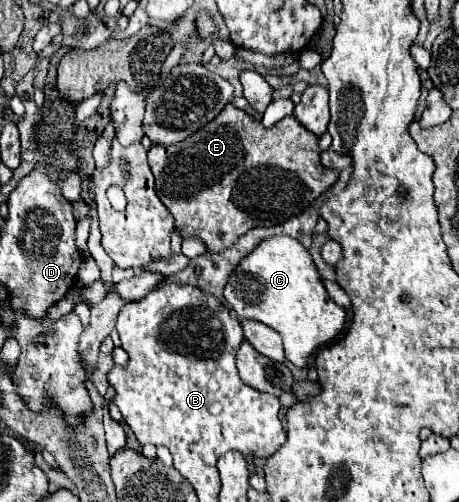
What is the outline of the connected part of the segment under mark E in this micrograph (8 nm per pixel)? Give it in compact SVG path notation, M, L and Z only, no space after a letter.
M227 103L227 107L207 127L185 141L177 145L153 143L149 149L149 165L155 175L157 195L173 215L179 235L183 239L201 239L209 253L229 249L229 245L235 245L249 229L273 227L299 215L339 179L337 169L325 169L321 165L319 137L309 133L309 129L305 129L293 115L267 129L231 103Z

